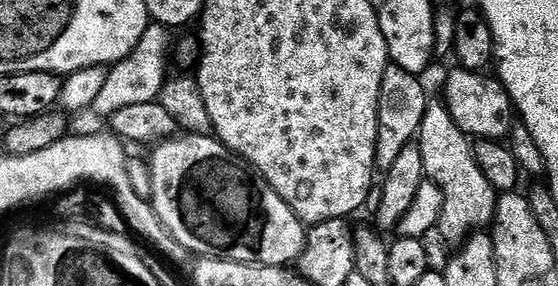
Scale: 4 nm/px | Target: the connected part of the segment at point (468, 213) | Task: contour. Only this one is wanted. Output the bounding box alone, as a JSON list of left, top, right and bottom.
[418,100,498,243]

